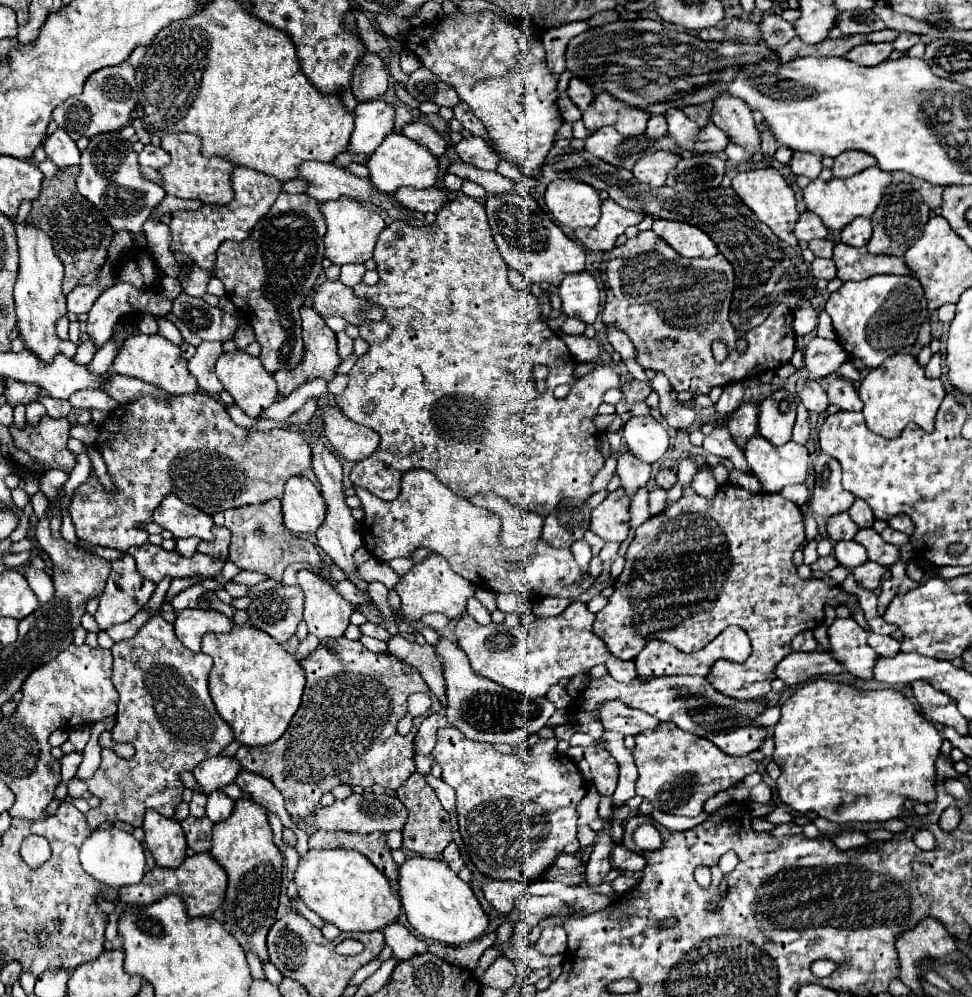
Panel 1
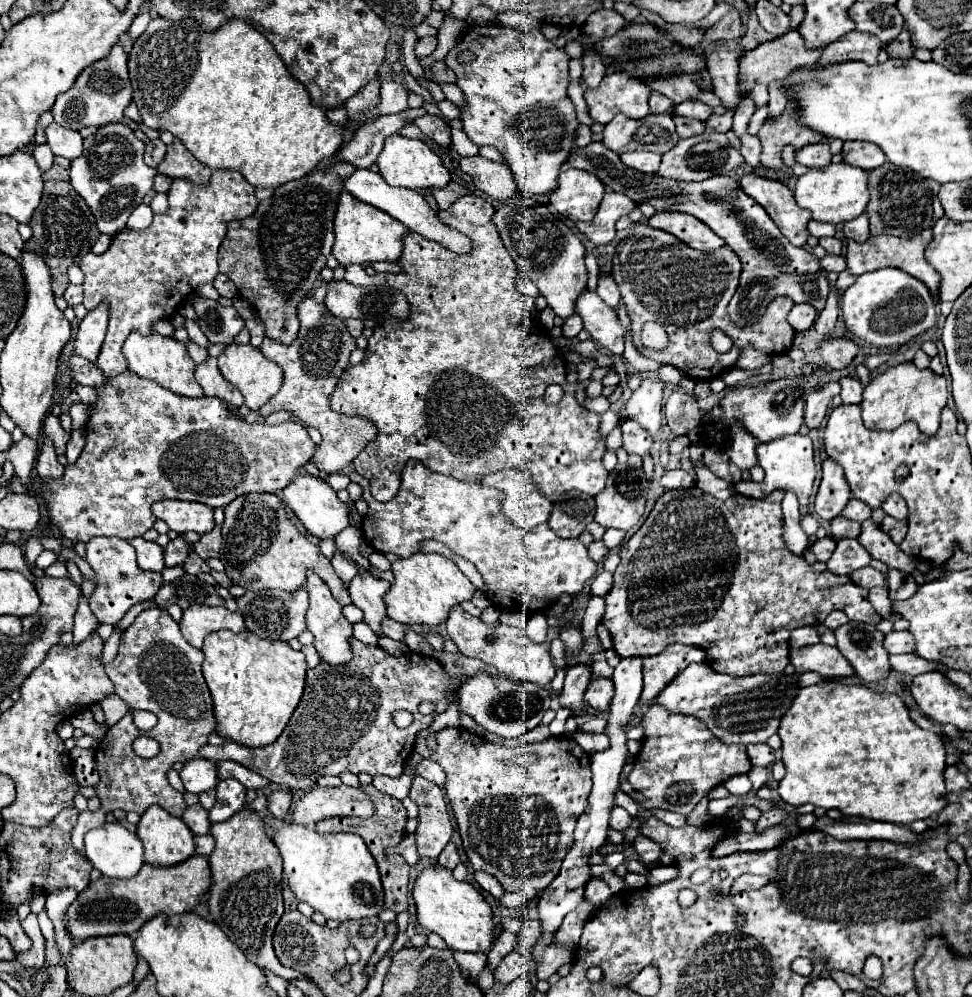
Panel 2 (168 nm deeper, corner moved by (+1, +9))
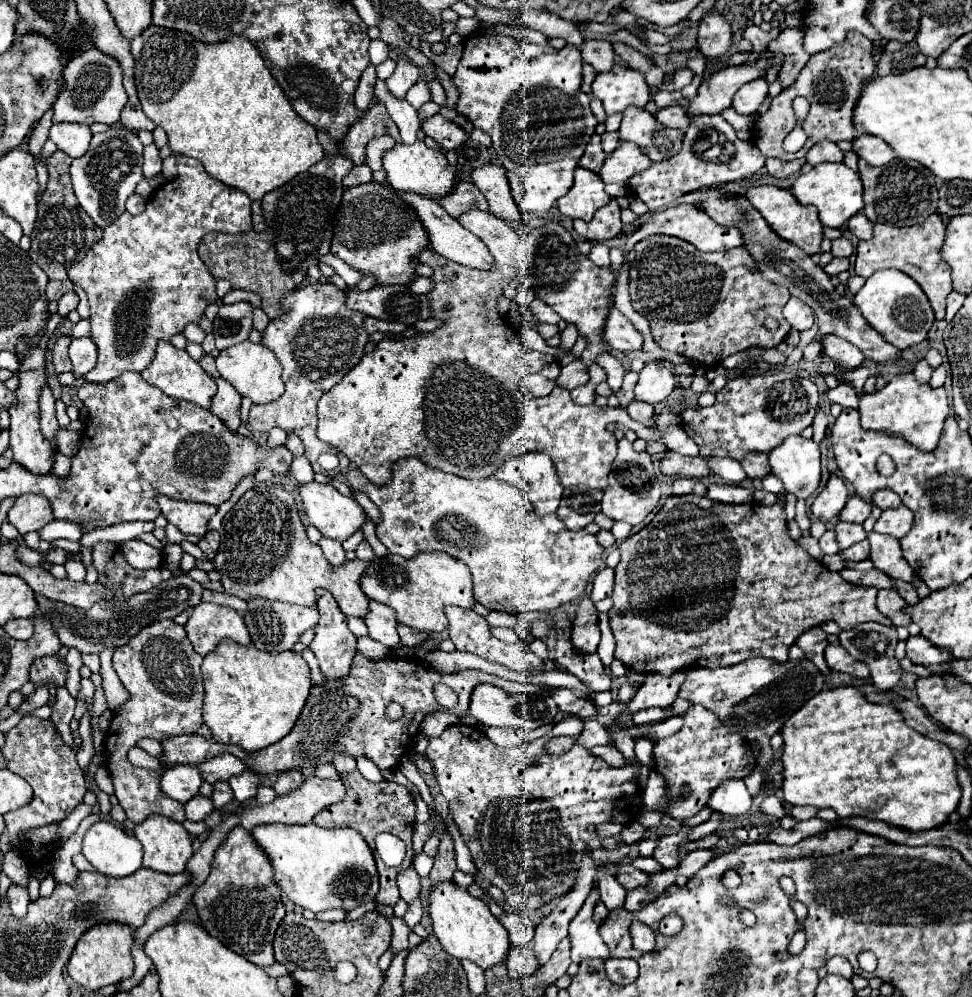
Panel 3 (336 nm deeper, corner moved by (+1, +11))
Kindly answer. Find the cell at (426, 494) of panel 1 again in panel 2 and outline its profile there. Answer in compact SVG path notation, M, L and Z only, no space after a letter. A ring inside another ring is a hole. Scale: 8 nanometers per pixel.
M418 460L406 462L398 494L384 504L372 498L364 476L352 472L350 480L362 486L362 498L370 506L362 520L362 534L374 550L408 558L418 552L422 540L440 540L456 556L470 560L478 568L488 586L486 596L500 610L514 610L514 606L530 612L546 610L562 594L580 594L584 584L596 576L598 566L588 558L586 546L578 538L558 538L546 524L534 528L512 526L502 512L504 498L500 490L440 476Z

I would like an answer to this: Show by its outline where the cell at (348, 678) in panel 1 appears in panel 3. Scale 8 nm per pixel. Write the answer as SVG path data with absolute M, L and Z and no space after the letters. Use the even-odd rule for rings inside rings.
M362 654L354 656L350 674L344 680L328 680L324 686L314 686L310 698L288 736L280 742L260 750L256 754L248 754L242 748L228 746L214 742L212 738L204 738L200 734L184 734L172 736L162 740L162 756L160 764L198 764L218 754L232 754L238 756L250 770L270 774L282 772L288 768L300 768L302 772L312 772L316 766L332 762L334 752L348 752L350 756L368 756L380 770L394 768L404 754L410 752L412 740L418 734L418 726L426 714L442 710L442 706L434 700L434 684L444 682L452 686L458 696L458 704L450 710L456 716L468 714L470 694L478 684L494 684L510 694L548 694L548 686L538 684L520 684L508 682L498 676L478 672L478 670L464 670L454 674L440 674L428 666L424 666L418 658L400 660L400 658L386 658L382 662L370 662ZM390 702L398 702L404 708L404 716L400 720L390 720L384 716L384 710Z

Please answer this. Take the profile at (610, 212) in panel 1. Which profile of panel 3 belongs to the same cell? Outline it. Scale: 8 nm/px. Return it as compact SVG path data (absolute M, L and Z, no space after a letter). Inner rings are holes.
M610 200L604 208L598 208L594 218L588 222L588 230L586 230L586 240L592 244L600 244L600 242L608 242L616 236L620 236L620 206L616 200Z

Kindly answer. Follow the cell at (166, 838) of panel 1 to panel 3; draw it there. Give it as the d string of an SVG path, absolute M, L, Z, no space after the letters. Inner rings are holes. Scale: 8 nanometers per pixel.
M150 816L134 828L134 836L144 846L144 868L162 874L184 872L194 854L192 838L184 826L164 816Z

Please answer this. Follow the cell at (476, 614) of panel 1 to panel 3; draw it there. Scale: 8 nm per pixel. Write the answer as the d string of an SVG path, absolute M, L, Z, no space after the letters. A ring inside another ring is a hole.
M492 628L490 630L498 640L504 640L504 642L508 642L508 644L512 644L512 642L520 642L520 638L516 636L516 632L514 630L510 630L510 628Z

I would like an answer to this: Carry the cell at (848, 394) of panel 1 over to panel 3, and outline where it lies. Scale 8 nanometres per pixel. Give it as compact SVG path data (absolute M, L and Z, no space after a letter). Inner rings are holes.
M840 382L836 388L828 390L826 396L828 396L828 400L830 400L832 404L840 404L842 408L858 410L858 396L856 396L856 392L854 392L854 388L852 388L850 384Z

